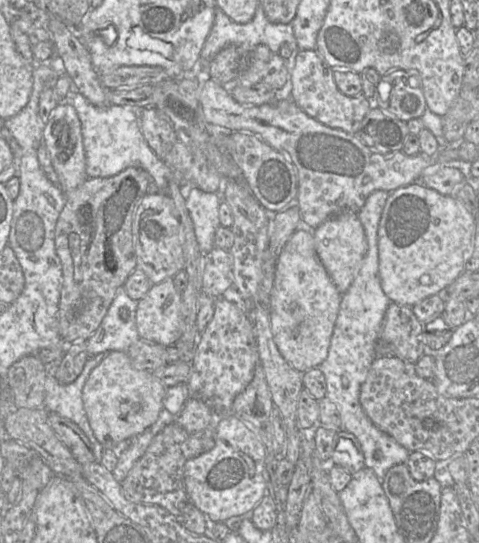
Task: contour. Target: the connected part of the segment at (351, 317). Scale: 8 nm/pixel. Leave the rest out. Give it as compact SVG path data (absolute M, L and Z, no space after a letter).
M383 190L372 192L358 212L367 240L367 252L353 282L342 295L327 358L318 366L326 379L326 397L337 405L340 412L340 431L352 433L357 438L365 467L372 469L380 480L383 480L391 467L405 463L411 453L393 437L378 429L360 404L361 386L372 363L379 356L379 334L391 303L381 287L378 253L379 222L389 195Z

